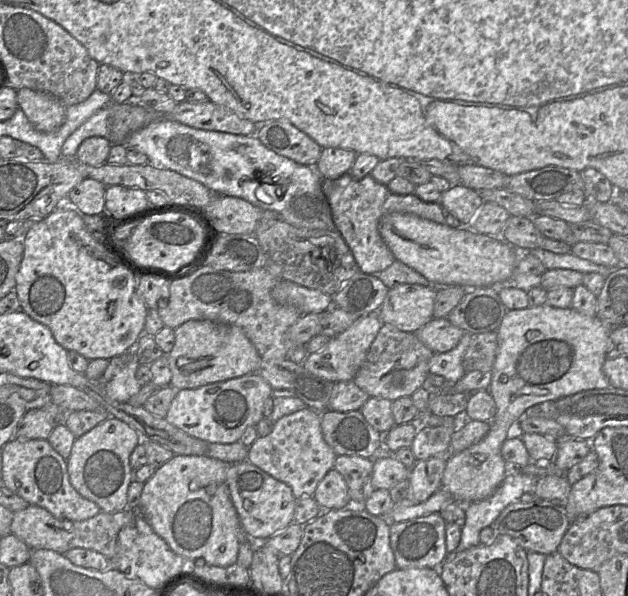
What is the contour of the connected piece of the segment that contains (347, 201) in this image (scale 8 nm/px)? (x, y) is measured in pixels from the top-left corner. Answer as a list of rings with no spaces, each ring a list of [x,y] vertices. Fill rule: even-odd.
[[[345,173],[337,179],[323,179],[322,189],[330,206],[334,225],[352,251],[362,273],[373,275],[389,289],[399,284],[432,285],[425,276],[395,259],[380,236],[378,224],[385,214],[399,212],[414,214],[440,224],[449,223],[448,225],[453,228],[459,227],[460,220],[451,213],[448,213],[447,216],[440,200],[425,202],[414,193],[394,194],[386,185],[374,180],[370,174],[361,179],[355,179],[349,173]]]

